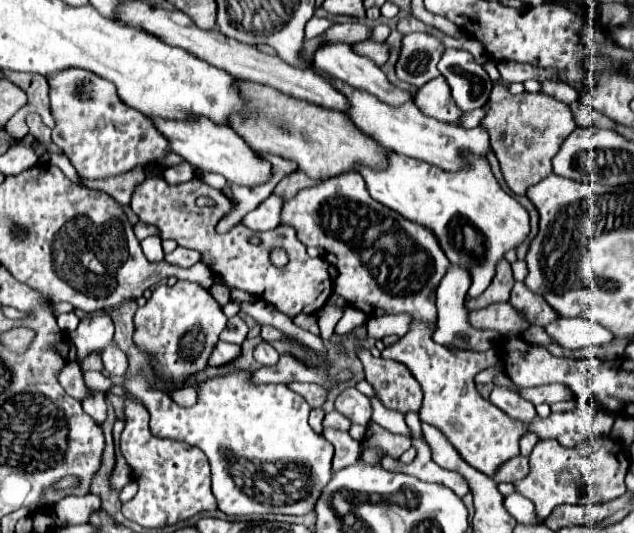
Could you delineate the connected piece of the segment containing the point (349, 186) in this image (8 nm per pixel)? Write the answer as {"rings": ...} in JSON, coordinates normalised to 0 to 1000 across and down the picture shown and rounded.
{"rings":[[[565,323],[536,326],[473,356],[473,364],[448,383],[442,420],[461,424],[476,458],[502,465],[505,480],[533,507],[525,548],[549,570],[566,580],[574,576],[568,582],[579,593],[637,585],[653,593],[647,619],[625,645],[606,653],[603,668],[644,687],[669,735],[669,754],[659,773],[662,788],[688,799],[741,874],[776,893],[789,871],[820,850],[817,827],[833,809],[849,814],[852,826],[875,824],[891,841],[934,822],[931,799],[937,780],[959,773],[948,758],[927,758],[904,741],[897,752],[879,756],[882,764],[896,764],[894,769],[871,771],[864,784],[845,780],[839,794],[823,795],[801,784],[754,739],[748,705],[782,683],[785,653],[773,653],[767,664],[741,664],[716,660],[681,638],[688,619],[685,544],[703,514],[703,480],[678,432],[644,417],[584,371],[577,341]]]}

